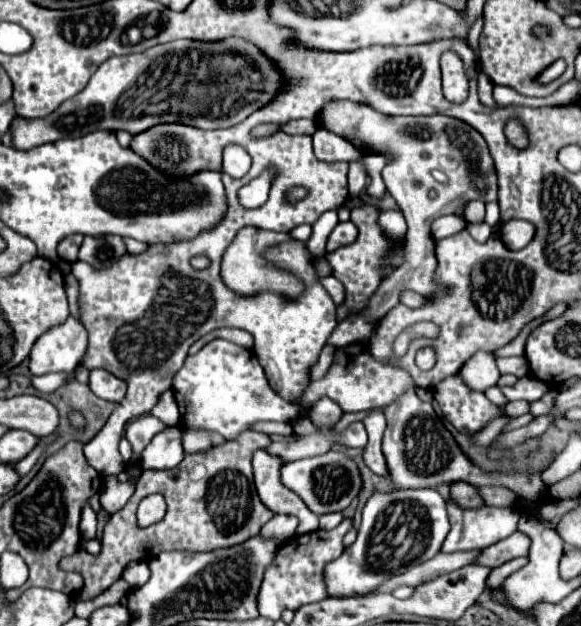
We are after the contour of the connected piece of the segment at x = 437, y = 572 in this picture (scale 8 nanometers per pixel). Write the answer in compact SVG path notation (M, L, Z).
M477 550L463 554L463 552L455 552L455 554L443 554L439 552L435 558L431 558L429 562L423 562L421 566L413 566L413 570L405 570L405 574L397 574L397 578L389 578L385 580L373 594L391 594L395 588L401 586L421 586L433 578L439 578L441 574L449 574L461 566L473 564L477 558Z

